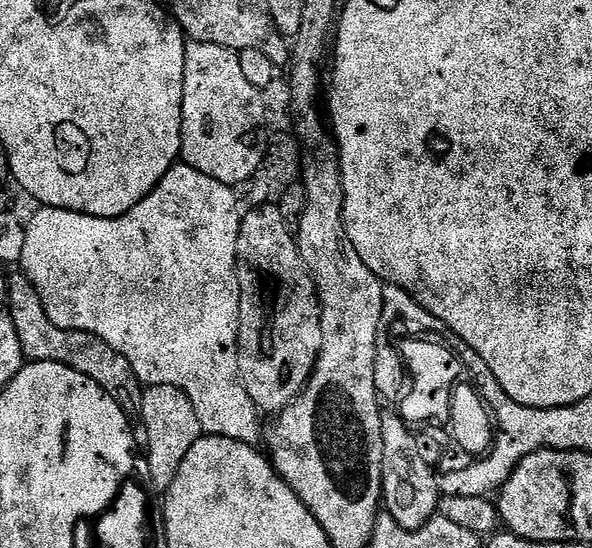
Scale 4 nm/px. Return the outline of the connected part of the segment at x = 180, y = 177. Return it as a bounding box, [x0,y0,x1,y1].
[22,162,262,445]

